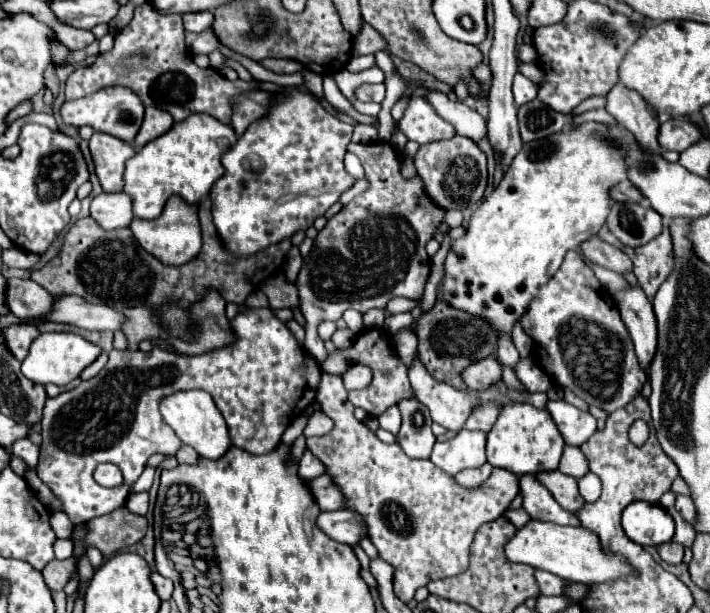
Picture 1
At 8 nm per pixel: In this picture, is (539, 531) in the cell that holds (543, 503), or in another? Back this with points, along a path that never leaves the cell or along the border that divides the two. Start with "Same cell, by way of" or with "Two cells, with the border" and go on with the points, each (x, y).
Two cells, with the border (531, 519), (543, 520), (546, 522), (555, 522), (556, 524), (575, 527), (580, 525)

